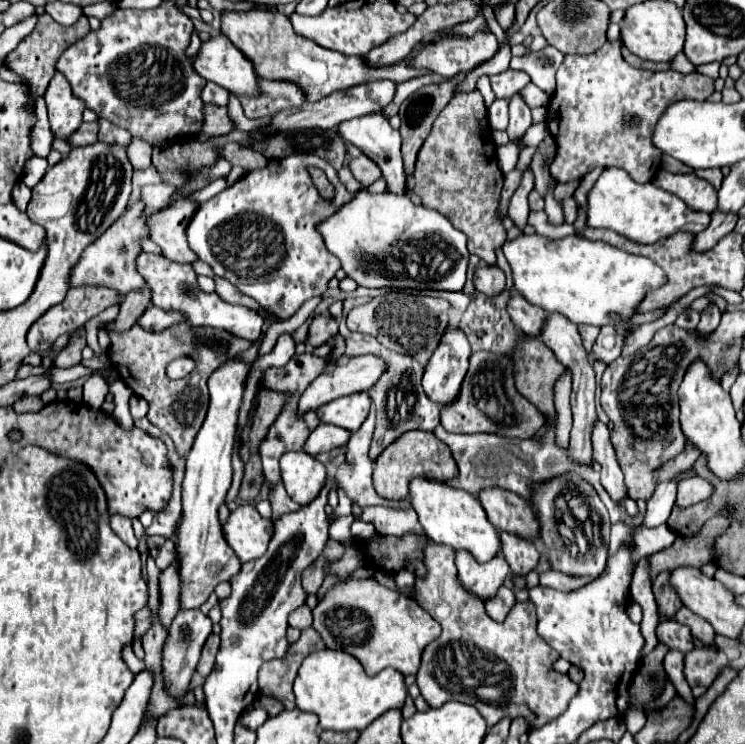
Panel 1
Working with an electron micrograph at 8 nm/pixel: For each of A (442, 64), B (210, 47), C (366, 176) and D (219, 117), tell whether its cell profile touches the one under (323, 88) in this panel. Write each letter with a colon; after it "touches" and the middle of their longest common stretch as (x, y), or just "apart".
A: touches (417, 67)
B: touches (242, 53)
C: apart
D: apart

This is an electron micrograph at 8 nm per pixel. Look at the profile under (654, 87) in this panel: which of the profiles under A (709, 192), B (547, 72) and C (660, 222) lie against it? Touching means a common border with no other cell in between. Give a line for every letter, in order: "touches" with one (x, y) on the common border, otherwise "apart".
A: touches (655, 175)
B: touches (555, 75)
C: touches (627, 173)

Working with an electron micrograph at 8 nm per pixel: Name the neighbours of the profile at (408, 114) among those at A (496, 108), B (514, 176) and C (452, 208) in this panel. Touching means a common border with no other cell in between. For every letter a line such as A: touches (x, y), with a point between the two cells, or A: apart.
A: apart
B: apart
C: touches (424, 141)

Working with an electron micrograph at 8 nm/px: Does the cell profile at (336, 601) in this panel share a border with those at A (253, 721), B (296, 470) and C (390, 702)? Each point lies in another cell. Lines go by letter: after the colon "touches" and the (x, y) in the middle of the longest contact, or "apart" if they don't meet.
A: apart
B: apart
C: touches (362, 664)

